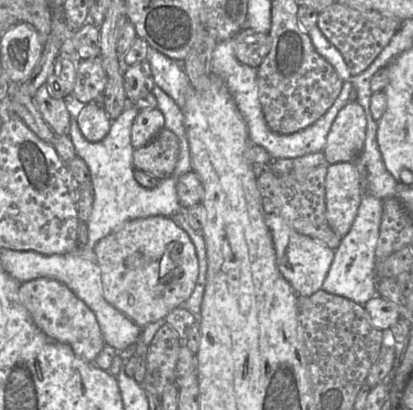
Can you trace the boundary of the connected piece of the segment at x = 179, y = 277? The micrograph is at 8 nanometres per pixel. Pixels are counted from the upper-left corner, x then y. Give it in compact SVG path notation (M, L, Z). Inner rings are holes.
M150 216L127 221L101 239L94 248L101 270L101 281L107 303L100 305L106 311L116 311L131 325L145 328L165 317L175 308L183 306L192 294L198 278L196 249L188 234L172 217Z

